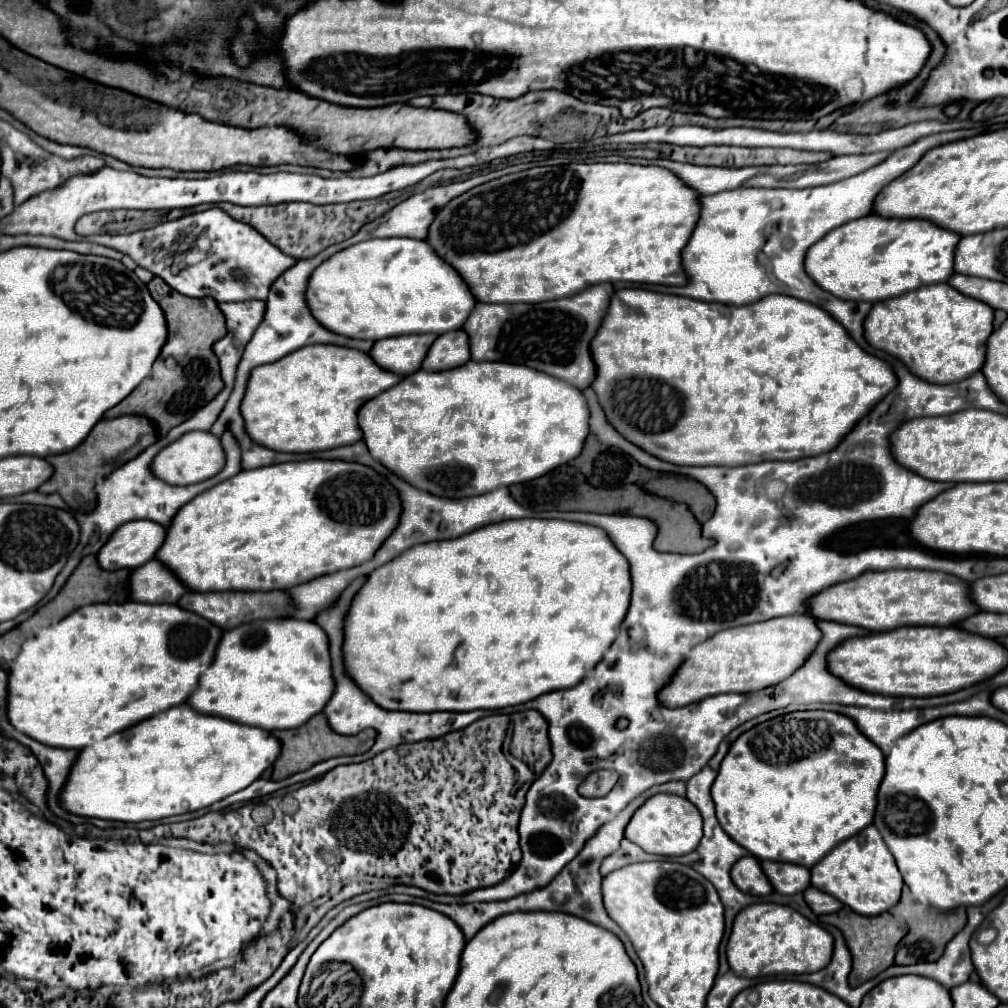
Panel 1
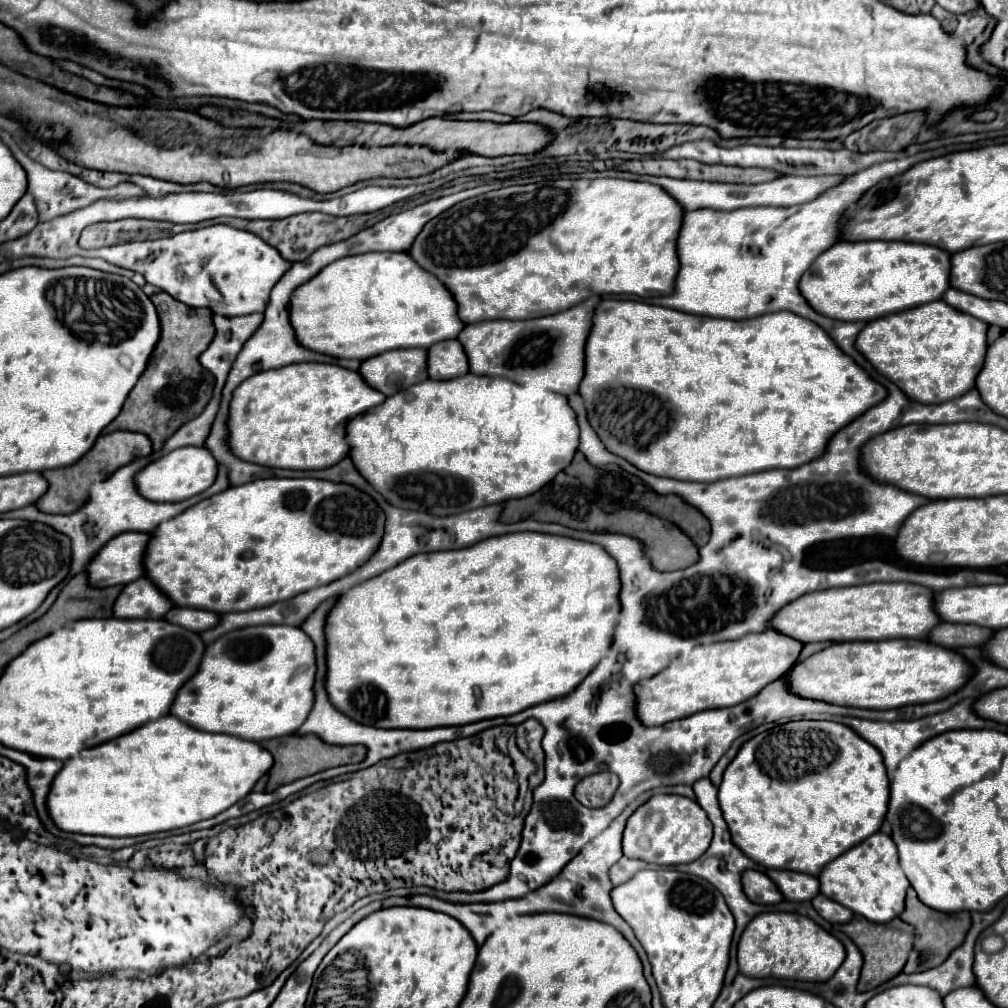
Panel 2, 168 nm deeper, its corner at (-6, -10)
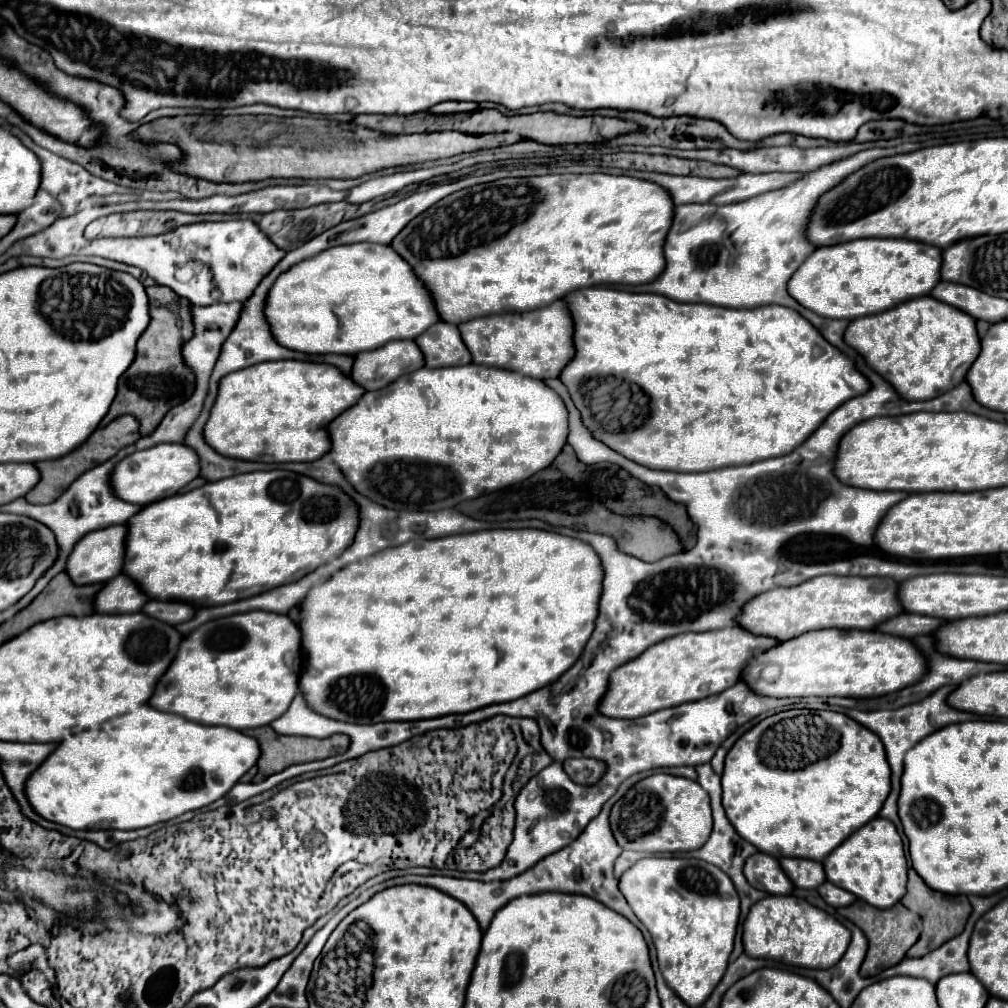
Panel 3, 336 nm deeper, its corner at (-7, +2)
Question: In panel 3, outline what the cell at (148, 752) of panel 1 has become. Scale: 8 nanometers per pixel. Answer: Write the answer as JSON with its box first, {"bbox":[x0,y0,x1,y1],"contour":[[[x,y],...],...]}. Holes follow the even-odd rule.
{"bbox":[25,705,261,829],"contour":[[[141,705],[95,729],[76,734],[65,731],[63,737],[61,743],[55,743],[57,749],[45,759],[45,765],[29,777],[25,789],[33,809],[41,817],[71,829],[141,829],[175,819],[185,811],[207,807],[227,795],[261,755],[255,737],[231,727],[193,723],[177,713],[165,713],[151,705]]]}

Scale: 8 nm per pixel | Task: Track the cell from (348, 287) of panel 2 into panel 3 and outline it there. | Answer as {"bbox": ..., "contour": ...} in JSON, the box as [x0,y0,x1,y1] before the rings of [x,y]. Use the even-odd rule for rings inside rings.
{"bbox":[265,243,441,355],"contour":[[[353,243],[331,247],[305,263],[293,265],[293,269],[285,271],[275,281],[267,297],[265,315],[277,343],[283,347],[303,353],[357,355],[361,351],[377,349],[391,339],[417,339],[441,319],[429,289],[425,289],[423,281],[415,275],[413,267],[401,259],[391,245]]]}

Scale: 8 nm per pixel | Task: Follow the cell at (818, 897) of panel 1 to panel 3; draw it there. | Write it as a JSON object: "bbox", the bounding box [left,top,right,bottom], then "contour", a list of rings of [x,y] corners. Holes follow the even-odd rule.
{"bbox":[817,881,855,905],"contour":[[[825,881],[823,885],[819,885],[817,891],[819,891],[821,899],[823,899],[827,905],[829,905],[829,903],[853,903],[853,901],[855,901],[855,895],[853,895],[853,893],[841,889],[841,887],[837,887],[837,885],[829,883],[829,881]]]}

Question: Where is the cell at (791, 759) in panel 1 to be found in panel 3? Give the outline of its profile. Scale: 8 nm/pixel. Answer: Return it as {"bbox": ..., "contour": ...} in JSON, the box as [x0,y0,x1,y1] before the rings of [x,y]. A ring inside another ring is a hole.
{"bbox":[721,709,891,862],"contour":[[[789,709],[763,719],[737,739],[721,775],[723,807],[737,833],[761,853],[822,862],[853,831],[877,817],[891,791],[889,775],[881,739],[873,731],[841,713]]]}

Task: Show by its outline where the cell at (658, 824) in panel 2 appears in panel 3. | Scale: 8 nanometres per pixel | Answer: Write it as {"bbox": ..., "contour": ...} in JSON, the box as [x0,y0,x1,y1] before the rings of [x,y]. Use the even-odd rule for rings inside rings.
{"bbox":[611,773,711,853],"contour":[[[655,773],[633,785],[611,809],[611,829],[621,849],[645,853],[677,853],[701,847],[711,833],[709,795],[697,781]]]}

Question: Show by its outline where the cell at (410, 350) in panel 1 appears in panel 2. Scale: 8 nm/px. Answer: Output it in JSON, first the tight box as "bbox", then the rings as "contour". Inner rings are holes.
{"bbox":[360,349,428,397],"contour":[[[394,349],[370,357],[362,363],[360,375],[372,389],[380,389],[380,393],[390,397],[428,379],[426,349]]]}

